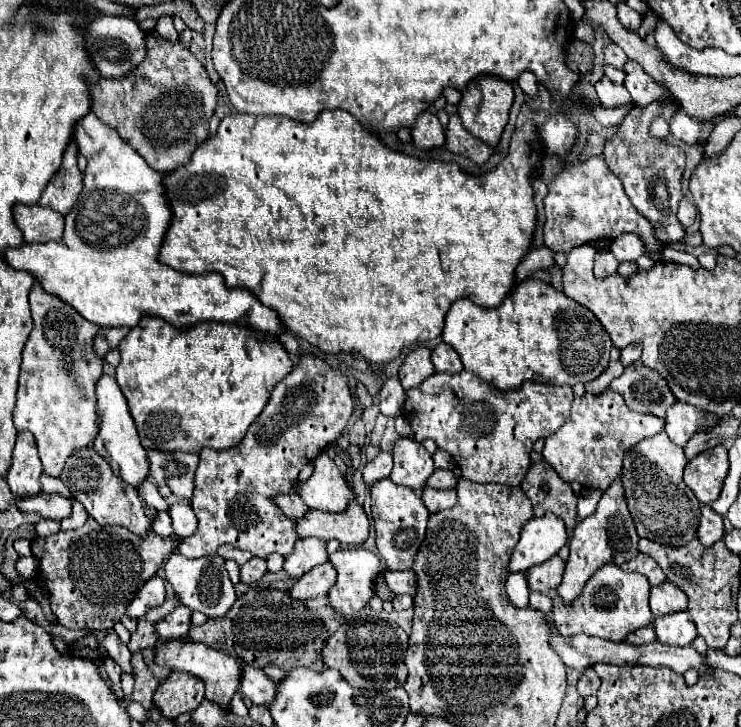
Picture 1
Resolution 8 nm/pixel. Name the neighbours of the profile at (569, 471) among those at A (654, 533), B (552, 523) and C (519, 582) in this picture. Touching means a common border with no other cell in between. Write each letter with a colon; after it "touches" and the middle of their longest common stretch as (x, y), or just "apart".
A: touches (635, 445)
B: apart
C: apart

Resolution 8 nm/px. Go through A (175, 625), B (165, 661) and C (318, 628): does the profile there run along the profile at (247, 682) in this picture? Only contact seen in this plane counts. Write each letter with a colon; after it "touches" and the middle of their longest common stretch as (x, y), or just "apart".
A: apart
B: touches (239, 676)
C: touches (253, 666)

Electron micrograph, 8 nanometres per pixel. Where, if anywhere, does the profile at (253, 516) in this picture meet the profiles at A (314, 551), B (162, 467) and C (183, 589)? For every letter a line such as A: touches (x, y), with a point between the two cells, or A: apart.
A: touches (292, 548)
B: touches (194, 475)
C: touches (196, 557)

